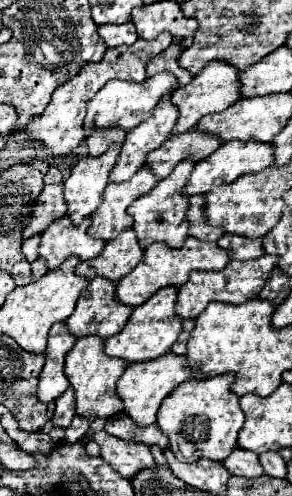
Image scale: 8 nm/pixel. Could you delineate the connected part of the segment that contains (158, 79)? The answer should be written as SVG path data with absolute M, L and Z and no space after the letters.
M161 72L155 74L151 78L147 78L145 82L125 82L125 80L111 80L107 82L97 94L95 98L87 104L87 118L85 118L85 130L87 136L91 134L93 128L109 128L109 126L117 126L123 130L133 130L135 126L139 126L143 120L147 120L147 116L151 116L155 104L169 96L175 88L179 86L179 82L175 80L175 76L171 76L171 72Z

